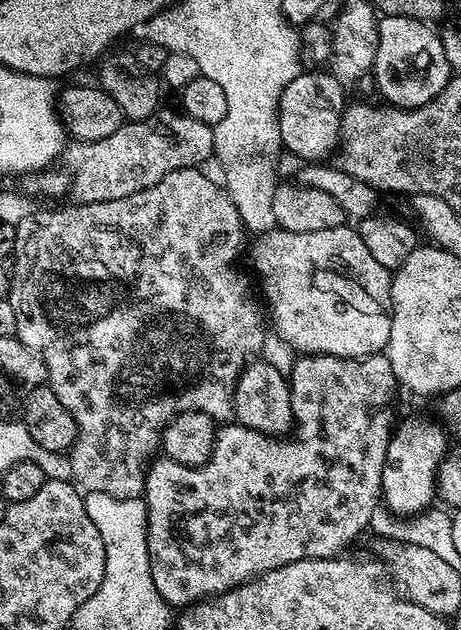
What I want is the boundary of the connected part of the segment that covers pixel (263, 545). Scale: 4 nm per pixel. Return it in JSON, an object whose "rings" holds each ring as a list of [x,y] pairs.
{"rings":[[[304,354],[304,355],[301,355],[301,356],[300,356],[300,357],[299,357],[299,359],[300,359],[300,361],[298,361],[298,362],[297,362],[297,364],[296,364],[296,365],[294,365],[294,366],[293,366],[293,368],[292,368],[292,378],[291,378],[291,374],[290,374],[290,379],[289,379],[289,380],[288,380],[288,381],[287,381],[287,383],[288,383],[288,401],[289,401],[289,403],[291,403],[291,404],[292,404],[292,418],[293,418],[293,421],[294,421],[294,432],[295,432],[295,428],[296,428],[296,437],[294,437],[294,438],[293,438],[293,440],[288,440],[288,439],[289,439],[289,438],[277,438],[277,437],[275,437],[275,436],[268,436],[268,435],[266,435],[266,433],[265,433],[265,432],[259,432],[259,431],[258,431],[258,430],[254,430],[254,429],[253,429],[253,428],[246,428],[246,427],[244,427],[244,425],[243,425],[243,424],[241,424],[241,423],[239,423],[239,422],[228,422],[228,423],[225,423],[225,424],[224,424],[224,425],[223,425],[223,426],[220,426],[220,427],[217,427],[217,428],[216,428],[216,429],[215,429],[215,432],[214,432],[214,439],[213,439],[213,442],[212,442],[212,453],[211,453],[211,454],[210,454],[210,458],[209,458],[209,459],[208,459],[208,461],[206,461],[206,462],[205,462],[205,464],[200,464],[200,465],[199,465],[199,466],[198,466],[198,467],[197,467],[197,468],[191,468],[191,467],[190,467],[190,466],[186,466],[186,465],[185,465],[185,464],[179,464],[179,463],[178,463],[178,462],[174,462],[174,461],[173,461],[173,460],[170,460],[170,459],[167,459],[167,458],[159,458],[159,459],[160,459],[160,460],[156,460],[156,459],[153,459],[153,460],[152,460],[152,461],[151,461],[151,463],[149,463],[149,464],[148,464],[148,465],[147,465],[147,468],[146,468],[146,471],[145,471],[145,472],[144,472],[144,491],[143,491],[143,493],[142,493],[142,508],[143,508],[143,511],[144,511],[144,512],[145,512],[145,513],[146,513],[146,523],[147,523],[147,526],[148,526],[148,561],[149,561],[149,562],[150,562],[150,574],[151,574],[151,575],[152,575],[152,585],[154,585],[154,587],[156,587],[156,593],[158,593],[158,595],[159,595],[159,596],[160,596],[160,598],[161,598],[161,600],[163,600],[163,601],[164,601],[164,603],[165,603],[165,604],[167,604],[167,605],[169,605],[169,606],[171,606],[171,607],[172,607],[172,608],[173,608],[173,609],[176,609],[176,610],[183,610],[183,609],[185,609],[185,608],[187,608],[187,607],[189,607],[189,606],[191,606],[191,605],[193,605],[193,604],[195,604],[195,603],[197,603],[197,602],[199,602],[199,601],[201,601],[201,600],[207,600],[207,599],[209,599],[209,598],[211,598],[211,597],[213,597],[213,596],[215,596],[215,595],[217,595],[217,594],[219,594],[219,593],[222,593],[222,592],[229,592],[229,591],[230,591],[230,589],[232,589],[232,588],[236,588],[236,587],[237,587],[237,586],[239,586],[239,584],[245,584],[245,582],[247,582],[247,581],[248,581],[248,580],[250,580],[250,579],[252,579],[252,577],[254,577],[254,576],[258,576],[258,575],[260,575],[260,573],[261,573],[261,572],[269,572],[269,571],[270,571],[270,570],[274,570],[274,569],[275,569],[275,568],[277,568],[277,567],[278,567],[278,566],[286,566],[286,565],[287,565],[287,564],[289,564],[289,563],[290,563],[290,562],[298,562],[298,561],[299,561],[299,560],[327,560],[327,559],[329,559],[329,558],[332,558],[332,557],[335,557],[335,556],[336,556],[336,555],[337,555],[337,554],[340,554],[340,553],[343,553],[343,552],[344,552],[344,551],[345,551],[345,549],[347,549],[347,548],[344,548],[344,547],[346,547],[346,546],[347,546],[347,544],[348,544],[348,543],[350,543],[350,542],[351,542],[351,540],[352,540],[352,539],[354,539],[354,538],[355,538],[355,536],[356,536],[356,535],[358,535],[358,534],[359,534],[359,532],[360,532],[360,531],[362,531],[362,530],[363,530],[363,528],[364,528],[364,527],[366,527],[366,526],[367,526],[367,524],[368,524],[368,519],[370,519],[370,518],[371,518],[371,516],[372,516],[372,511],[374,511],[374,510],[375,510],[375,508],[376,508],[376,504],[377,504],[377,508],[378,508],[378,497],[379,497],[379,496],[380,496],[380,471],[381,471],[381,470],[382,470],[382,466],[383,466],[383,465],[384,465],[384,458],[385,458],[385,456],[386,456],[386,450],[387,450],[387,449],[388,449],[388,442],[389,442],[389,439],[390,439],[390,433],[391,433],[391,432],[392,432],[392,431],[393,431],[393,428],[394,428],[394,423],[393,423],[393,424],[392,424],[392,408],[391,408],[391,404],[392,404],[392,395],[394,395],[394,394],[395,394],[395,392],[398,392],[398,385],[397,385],[397,382],[396,382],[396,380],[395,380],[395,376],[394,376],[394,371],[393,371],[393,370],[391,370],[391,368],[390,368],[390,362],[389,362],[389,361],[388,361],[388,360],[387,360],[387,358],[386,358],[386,356],[385,356],[385,355],[384,355],[384,354],[365,354],[365,355],[362,355],[362,356],[314,356],[314,355],[311,355],[311,354]]]}

